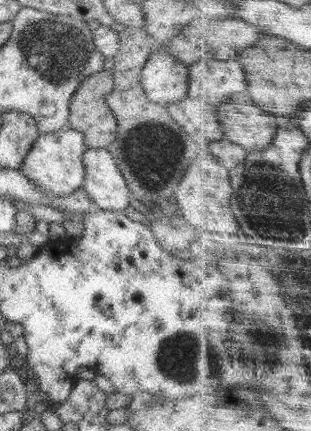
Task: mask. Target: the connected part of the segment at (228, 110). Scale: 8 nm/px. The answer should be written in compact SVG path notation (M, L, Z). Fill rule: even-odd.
M230 103L220 107L225 135L234 143L252 151L264 151L275 141L281 127L280 117L260 109L254 103Z

